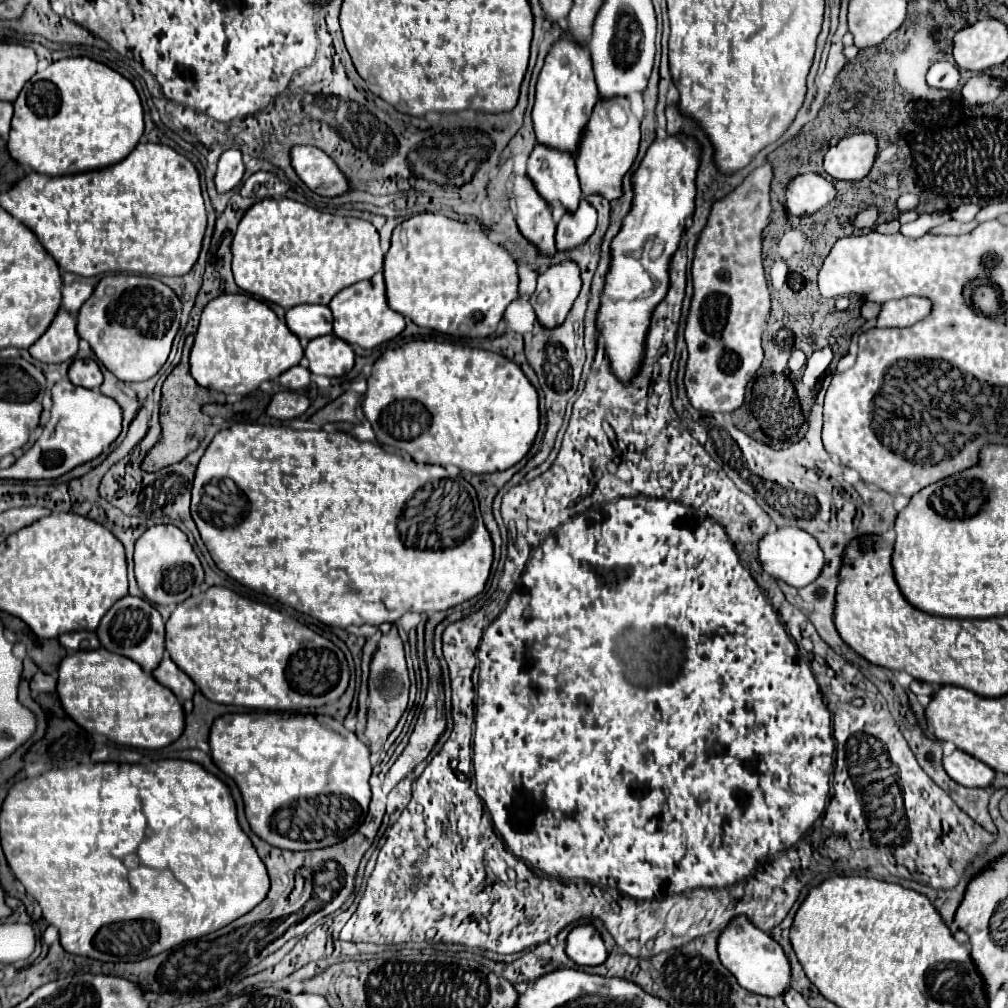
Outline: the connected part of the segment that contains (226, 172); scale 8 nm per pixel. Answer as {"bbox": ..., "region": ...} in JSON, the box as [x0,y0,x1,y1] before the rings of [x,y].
{"bbox":[215,149,243,193],"region":[[[227,149],[219,163],[217,163],[217,171],[215,171],[215,187],[217,193],[227,193],[231,191],[243,177],[243,159],[241,159],[241,151],[239,149]]]}

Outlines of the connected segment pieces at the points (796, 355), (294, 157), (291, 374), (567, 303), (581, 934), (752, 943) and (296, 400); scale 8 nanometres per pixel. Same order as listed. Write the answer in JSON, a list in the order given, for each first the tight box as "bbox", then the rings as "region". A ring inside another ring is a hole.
[{"bbox":[789,351,807,374],"region":[[[793,351],[791,357],[789,357],[789,369],[793,374],[797,374],[806,361],[807,357],[803,351]]]},{"bbox":[291,145,351,197],"region":[[[297,145],[291,149],[291,165],[297,171],[299,179],[317,195],[339,197],[345,195],[351,187],[343,171],[335,161],[317,147]]]},{"bbox":[279,365,309,389],"region":[[[295,365],[291,367],[289,371],[285,371],[281,377],[279,377],[279,385],[285,387],[285,389],[301,389],[309,383],[309,369],[307,367],[301,367],[301,365]]]},{"bbox":[529,261,581,327],"region":[[[571,261],[555,265],[541,273],[537,279],[537,289],[529,301],[541,327],[559,327],[567,319],[571,305],[579,295],[579,289],[581,279],[577,273],[577,265],[573,265]],[[541,293],[547,293],[545,303],[539,303]]]},{"bbox":[567,925,607,965],"region":[[[579,925],[567,935],[567,955],[577,965],[601,965],[607,959],[605,943],[595,925]]]},{"bbox":[717,915,789,995],"region":[[[745,915],[733,917],[727,927],[717,937],[717,953],[725,969],[733,973],[739,985],[757,995],[781,995],[785,987],[789,987],[789,961],[777,941],[769,937],[769,933],[757,929]]]},{"bbox":[267,391,309,421],"region":[[[279,391],[271,397],[267,415],[285,421],[303,415],[307,407],[309,407],[309,399],[305,395],[299,395],[295,391]]]}]

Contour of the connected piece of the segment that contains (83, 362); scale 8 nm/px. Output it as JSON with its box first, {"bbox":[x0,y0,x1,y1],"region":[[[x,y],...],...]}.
{"bbox":[69,359,103,389],"region":[[[75,359],[69,367],[69,381],[85,389],[95,389],[103,383],[103,373],[93,359]]]}

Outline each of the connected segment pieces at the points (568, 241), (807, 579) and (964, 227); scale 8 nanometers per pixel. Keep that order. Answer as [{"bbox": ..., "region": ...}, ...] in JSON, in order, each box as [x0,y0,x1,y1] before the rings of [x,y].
[{"bbox":[557,199,597,251],"region":[[[581,199],[581,205],[573,217],[561,217],[557,225],[557,249],[559,251],[571,251],[579,245],[583,245],[597,227],[597,211]]]},{"bbox":[757,527,823,587],"region":[[[777,527],[775,531],[765,533],[759,539],[757,553],[759,553],[763,571],[767,571],[769,575],[773,575],[777,579],[783,579],[785,583],[789,583],[793,587],[805,587],[805,585],[813,583],[815,577],[819,577],[819,571],[823,569],[823,553],[821,553],[817,541],[799,527]]]},{"bbox":[931,219,979,235],"region":[[[951,219],[951,221],[947,221],[947,223],[939,225],[939,227],[935,227],[931,233],[935,233],[935,235],[963,235],[963,233],[973,231],[977,225],[979,225],[977,221],[971,221],[971,223],[957,223],[955,219]]]}]

